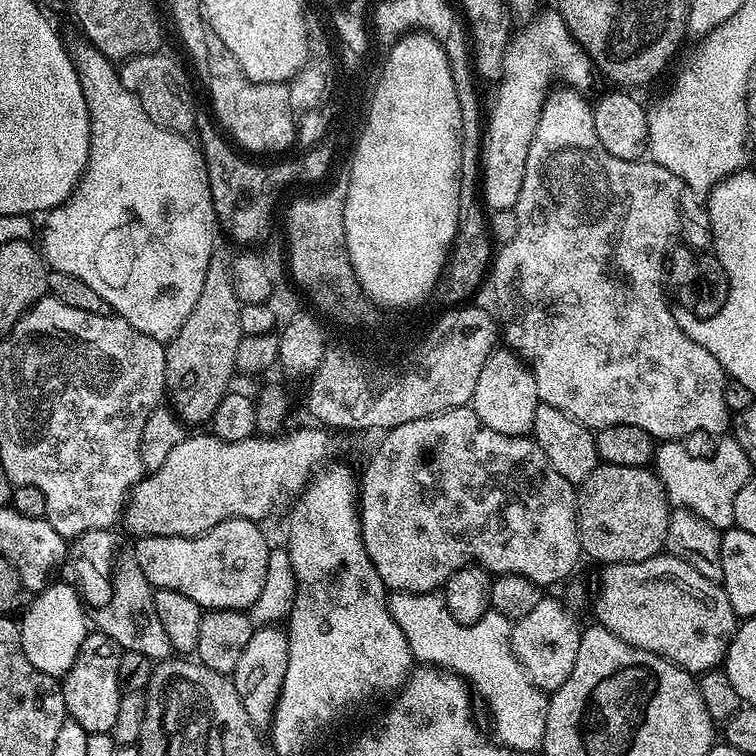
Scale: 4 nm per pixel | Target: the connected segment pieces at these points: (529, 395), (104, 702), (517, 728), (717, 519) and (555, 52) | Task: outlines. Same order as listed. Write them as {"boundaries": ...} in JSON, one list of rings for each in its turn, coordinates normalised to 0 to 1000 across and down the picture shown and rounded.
{"boundaries":[[[[657,459],[643,474],[638,495],[632,495],[632,511],[627,511],[622,538],[638,558],[643,558],[643,563],[648,563],[648,569],[659,569],[659,574],[697,577],[704,569],[706,542],[712,542],[713,536],[714,522],[702,485],[676,460]]],[[[118,835],[108,849],[98,881],[82,896],[85,927],[90,951],[103,955],[115,968],[147,968],[151,955],[156,955],[156,931],[161,919],[156,876],[164,858],[138,836]]],[[[520,782],[513,790],[513,806],[521,823],[532,828],[532,839],[537,839],[546,874],[612,897],[627,915],[630,909],[631,918],[646,930],[656,962],[655,978],[665,988],[692,997],[718,985],[726,922],[688,880],[677,858],[677,825],[668,815],[648,807],[632,823],[608,825],[595,812],[581,782]]],[[[971,579],[952,582],[938,603],[925,603],[909,593],[905,582],[880,582],[866,594],[865,623],[884,655],[890,673],[905,672],[933,688],[939,697],[962,701],[971,694],[971,657],[997,628],[997,616]]],[[[729,20],[717,22],[709,40],[673,67],[664,103],[653,116],[656,134],[651,138],[651,155],[647,159],[644,155],[643,179],[638,185],[638,265],[651,278],[683,274],[690,251],[690,230],[696,230],[696,204],[701,204],[701,188],[717,151],[722,126],[720,104],[725,95],[741,95],[746,104],[742,107],[754,114],[769,114],[786,101],[778,73],[767,66],[739,20]]]]}

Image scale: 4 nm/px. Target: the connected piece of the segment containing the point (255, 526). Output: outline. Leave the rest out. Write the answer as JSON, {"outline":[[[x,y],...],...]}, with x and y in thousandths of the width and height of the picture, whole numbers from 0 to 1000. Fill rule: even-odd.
{"outline":[[[300,688],[288,696],[283,696],[275,704],[269,704],[265,709],[188,709],[179,716],[180,737],[183,749],[188,749],[188,759],[201,771],[202,779],[218,778],[220,780],[235,780],[235,786],[246,786],[246,791],[257,791],[267,807],[276,806],[332,806],[336,796],[341,796],[341,786],[347,780],[347,774],[352,771],[352,743],[357,729],[357,718],[349,710],[349,704],[343,692],[336,688]]]}

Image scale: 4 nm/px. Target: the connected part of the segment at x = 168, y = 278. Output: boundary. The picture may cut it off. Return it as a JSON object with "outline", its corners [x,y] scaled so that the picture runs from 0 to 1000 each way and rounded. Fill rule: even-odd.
{"outline":[[[102,52],[102,58],[89,60],[90,74],[98,82],[98,93],[103,98],[103,108],[108,108],[108,124],[114,130],[114,140],[119,151],[119,193],[116,194],[116,224],[111,228],[110,237],[102,245],[99,254],[91,261],[86,270],[70,275],[67,280],[57,287],[58,291],[58,328],[56,323],[56,337],[67,358],[93,362],[98,368],[114,373],[148,406],[149,414],[160,418],[177,437],[188,437],[198,447],[221,452],[228,450],[235,437],[251,421],[251,410],[257,410],[257,399],[262,399],[262,389],[267,389],[267,372],[272,369],[272,352],[280,340],[280,331],[287,321],[288,292],[286,279],[280,271],[278,257],[278,241],[270,218],[270,205],[265,202],[258,189],[249,187],[247,179],[237,175],[228,175],[222,169],[209,167],[188,146],[183,130],[167,114],[161,114],[155,86],[143,78],[135,66],[126,63],[118,53]]]}

